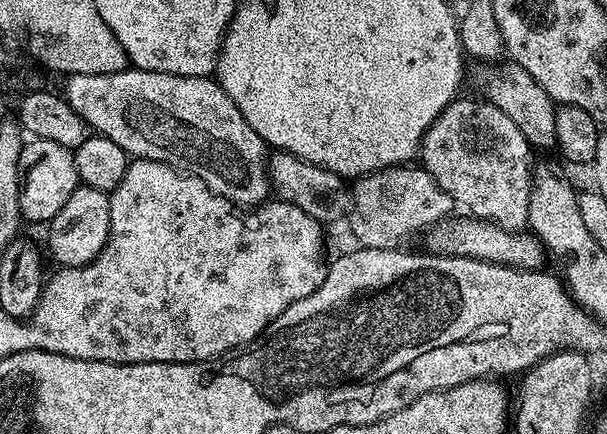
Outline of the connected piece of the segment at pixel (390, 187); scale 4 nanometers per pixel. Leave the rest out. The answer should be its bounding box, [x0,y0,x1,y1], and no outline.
[350,165,454,249]

